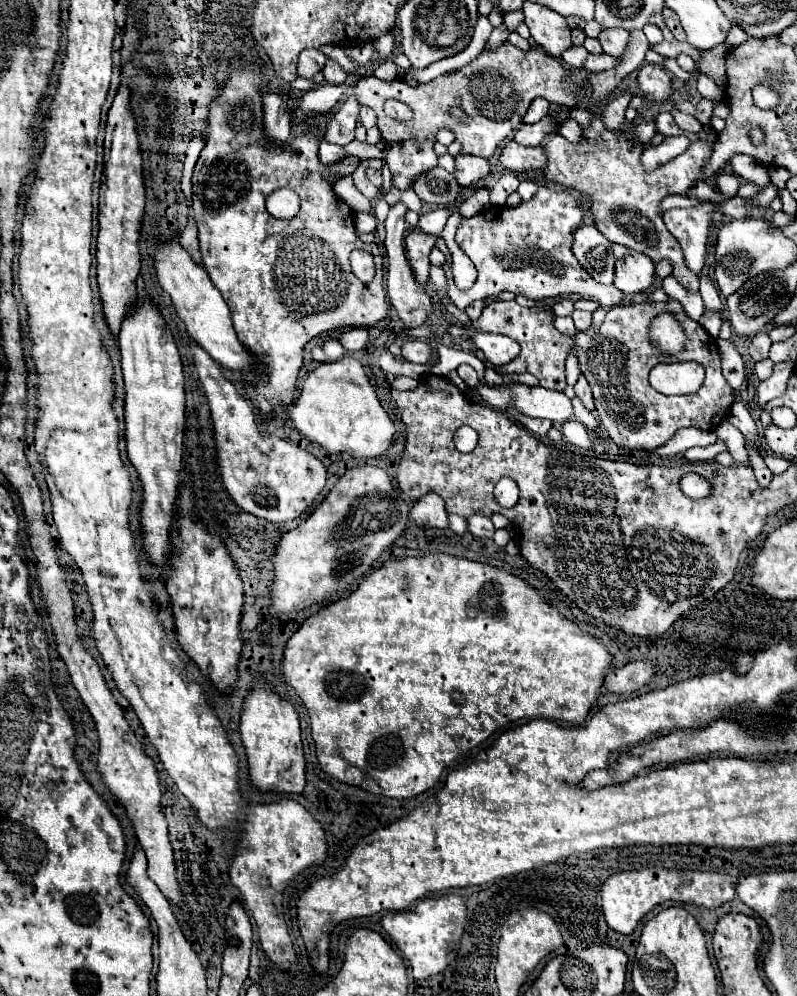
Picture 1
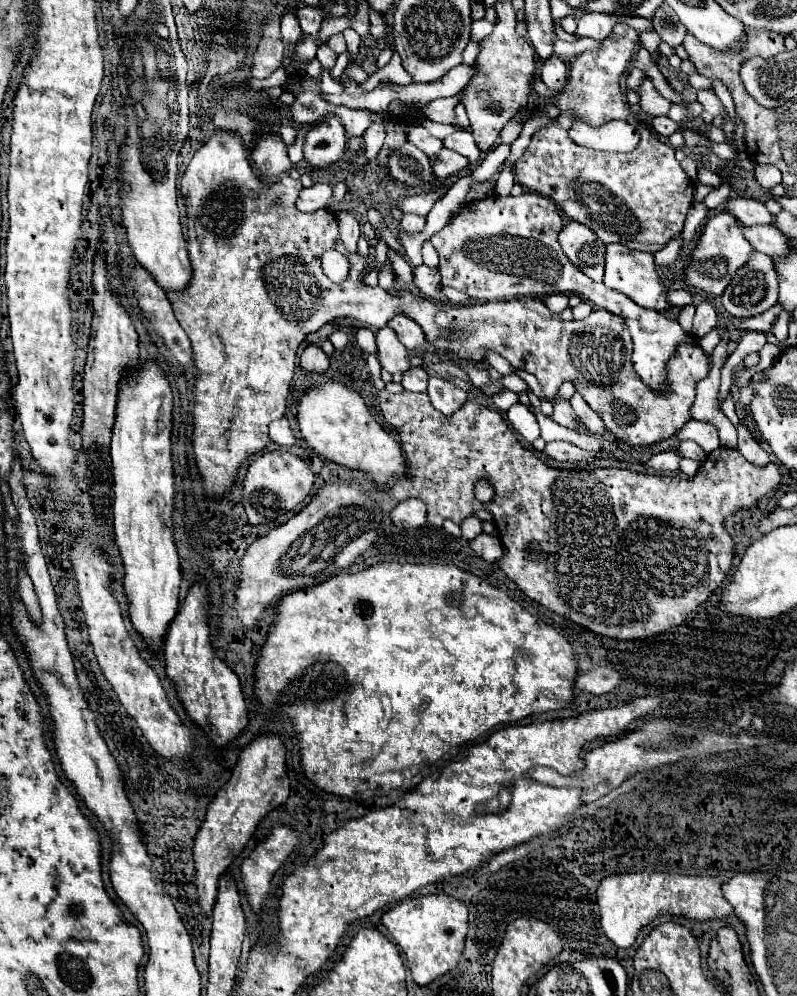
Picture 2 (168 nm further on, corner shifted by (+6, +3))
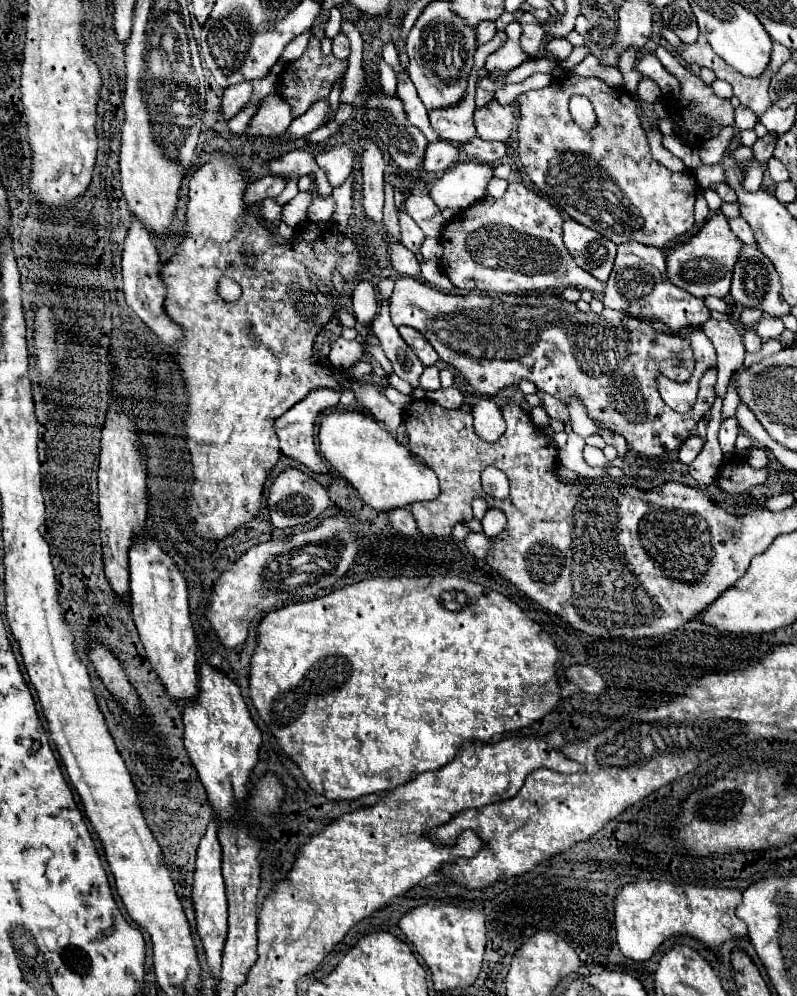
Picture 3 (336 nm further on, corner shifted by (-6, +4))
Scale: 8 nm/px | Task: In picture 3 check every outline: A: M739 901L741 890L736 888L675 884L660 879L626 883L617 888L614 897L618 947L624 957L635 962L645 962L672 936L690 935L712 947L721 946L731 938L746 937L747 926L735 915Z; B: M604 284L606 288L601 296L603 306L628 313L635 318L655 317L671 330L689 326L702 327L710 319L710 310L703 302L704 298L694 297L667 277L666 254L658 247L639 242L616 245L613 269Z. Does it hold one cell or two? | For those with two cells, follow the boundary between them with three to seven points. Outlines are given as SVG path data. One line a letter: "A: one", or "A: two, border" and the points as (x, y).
A: one
B: one

